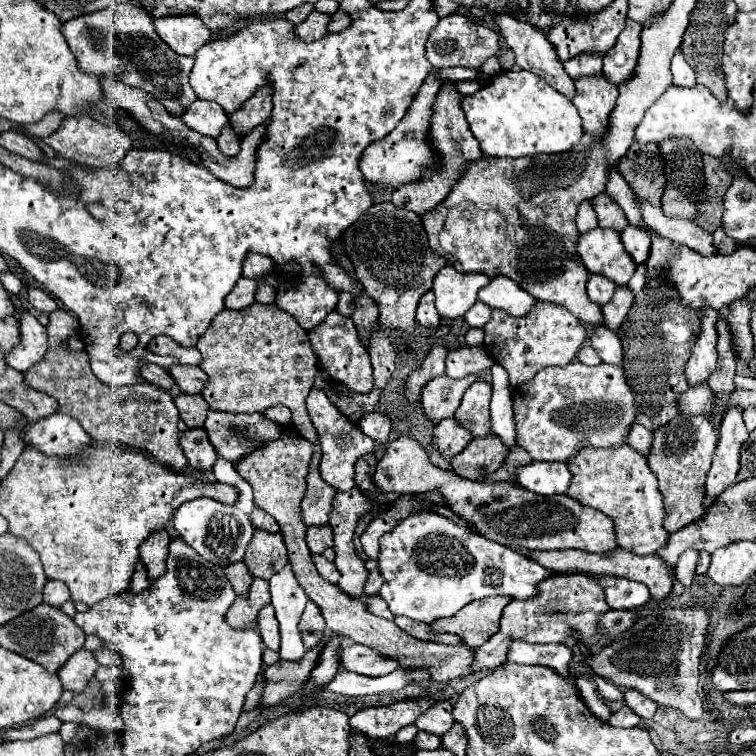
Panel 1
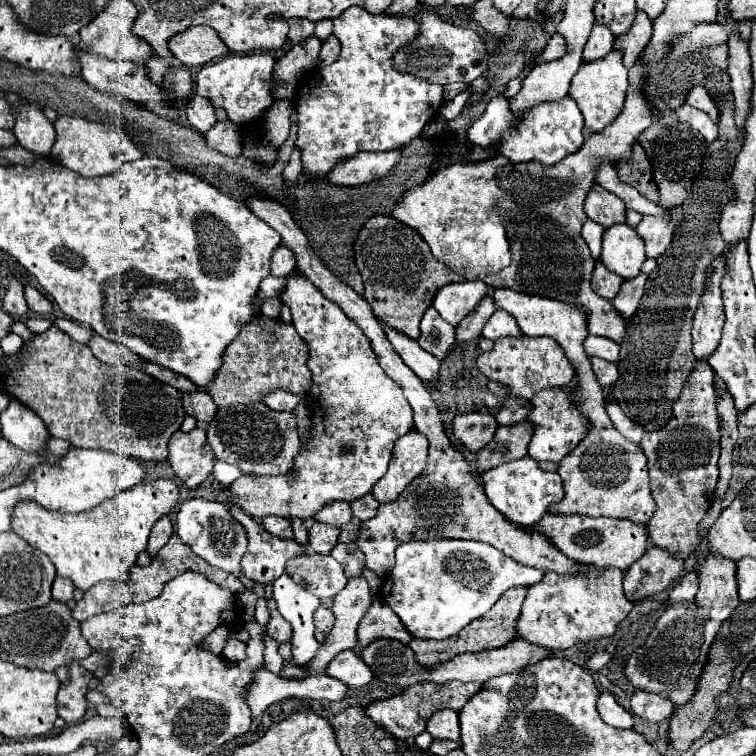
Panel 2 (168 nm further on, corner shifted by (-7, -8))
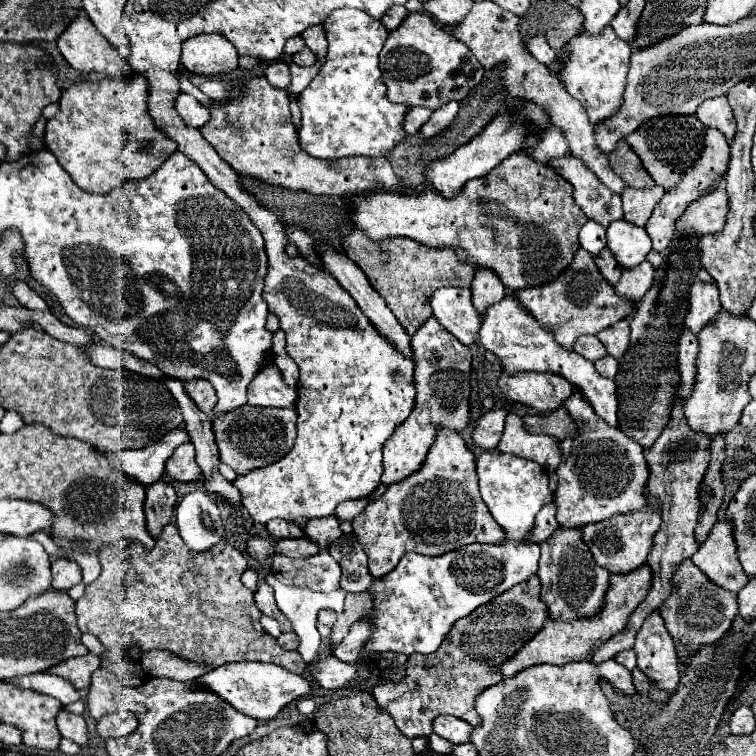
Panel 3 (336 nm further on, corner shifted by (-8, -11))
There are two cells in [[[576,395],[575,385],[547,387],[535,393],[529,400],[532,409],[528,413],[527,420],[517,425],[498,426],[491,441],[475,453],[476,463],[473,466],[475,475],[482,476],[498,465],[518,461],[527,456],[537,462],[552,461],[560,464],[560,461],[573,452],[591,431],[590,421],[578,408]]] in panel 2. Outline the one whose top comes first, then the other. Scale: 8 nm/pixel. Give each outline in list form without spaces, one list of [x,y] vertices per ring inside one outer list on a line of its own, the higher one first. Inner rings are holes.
[[[575,385],[556,386],[541,389],[530,398],[532,406],[528,413],[527,421],[533,426],[532,438],[529,444],[529,456],[534,461],[552,461],[560,464],[560,461],[573,452],[581,444],[588,432],[591,431],[591,423],[586,414],[578,408],[577,389]]]
[[[523,420],[517,425],[498,426],[491,441],[475,453],[473,472],[476,476],[503,463],[518,461],[529,456],[529,444],[532,438],[533,426]]]

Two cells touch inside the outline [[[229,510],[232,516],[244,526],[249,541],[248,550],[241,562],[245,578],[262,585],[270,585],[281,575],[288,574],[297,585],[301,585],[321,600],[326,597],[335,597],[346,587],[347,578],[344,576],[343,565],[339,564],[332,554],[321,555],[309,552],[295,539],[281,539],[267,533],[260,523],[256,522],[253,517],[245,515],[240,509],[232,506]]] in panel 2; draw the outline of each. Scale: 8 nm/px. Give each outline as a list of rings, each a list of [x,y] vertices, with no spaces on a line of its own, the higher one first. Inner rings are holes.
[[[229,507],[232,516],[240,521],[246,531],[247,539],[249,541],[248,550],[246,550],[245,557],[242,557],[242,572],[245,578],[251,579],[255,583],[262,585],[270,585],[274,580],[278,579],[281,575],[285,574],[286,562],[294,557],[299,557],[307,553],[307,548],[299,545],[295,539],[281,539],[267,533],[263,526],[256,522],[253,517],[245,515],[240,509]]]
[[[307,551],[286,562],[285,574],[321,600],[335,597],[347,584],[343,565],[332,554]]]

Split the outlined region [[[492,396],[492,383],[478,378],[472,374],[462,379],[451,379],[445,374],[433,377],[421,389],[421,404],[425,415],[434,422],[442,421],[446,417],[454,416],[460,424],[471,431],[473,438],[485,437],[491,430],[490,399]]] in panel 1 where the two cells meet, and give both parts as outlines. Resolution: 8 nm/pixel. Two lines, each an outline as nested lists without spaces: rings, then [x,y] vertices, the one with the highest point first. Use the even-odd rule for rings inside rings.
[[[443,374],[427,381],[426,386],[421,389],[420,398],[425,415],[434,422],[454,416],[463,394],[476,378],[478,374],[462,379],[451,379]]]
[[[476,378],[463,394],[454,417],[471,431],[473,438],[485,437],[491,430],[490,399],[492,383]]]

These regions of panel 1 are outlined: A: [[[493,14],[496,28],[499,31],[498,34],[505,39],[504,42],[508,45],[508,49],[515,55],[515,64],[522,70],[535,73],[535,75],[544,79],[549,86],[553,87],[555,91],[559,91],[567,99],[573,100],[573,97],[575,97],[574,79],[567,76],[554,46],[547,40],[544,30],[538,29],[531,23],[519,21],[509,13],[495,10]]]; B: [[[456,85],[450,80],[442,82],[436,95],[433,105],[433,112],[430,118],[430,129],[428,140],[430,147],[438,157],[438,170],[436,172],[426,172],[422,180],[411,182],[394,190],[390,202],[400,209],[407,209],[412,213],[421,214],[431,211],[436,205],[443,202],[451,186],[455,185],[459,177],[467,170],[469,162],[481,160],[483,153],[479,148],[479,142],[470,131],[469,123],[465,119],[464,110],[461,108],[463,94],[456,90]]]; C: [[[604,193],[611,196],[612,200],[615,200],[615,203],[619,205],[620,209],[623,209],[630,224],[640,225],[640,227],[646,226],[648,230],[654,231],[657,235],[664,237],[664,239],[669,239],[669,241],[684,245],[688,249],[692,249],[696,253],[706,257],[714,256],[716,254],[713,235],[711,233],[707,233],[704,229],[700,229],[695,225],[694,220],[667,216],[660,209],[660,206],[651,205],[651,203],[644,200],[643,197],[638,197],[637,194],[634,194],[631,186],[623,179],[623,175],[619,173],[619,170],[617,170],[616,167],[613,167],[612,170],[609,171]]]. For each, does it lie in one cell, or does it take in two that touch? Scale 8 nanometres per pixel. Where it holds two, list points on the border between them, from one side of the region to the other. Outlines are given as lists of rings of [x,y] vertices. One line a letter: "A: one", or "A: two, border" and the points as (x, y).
A: one
B: one
C: two, border (634, 194), (640, 221), (644, 225)

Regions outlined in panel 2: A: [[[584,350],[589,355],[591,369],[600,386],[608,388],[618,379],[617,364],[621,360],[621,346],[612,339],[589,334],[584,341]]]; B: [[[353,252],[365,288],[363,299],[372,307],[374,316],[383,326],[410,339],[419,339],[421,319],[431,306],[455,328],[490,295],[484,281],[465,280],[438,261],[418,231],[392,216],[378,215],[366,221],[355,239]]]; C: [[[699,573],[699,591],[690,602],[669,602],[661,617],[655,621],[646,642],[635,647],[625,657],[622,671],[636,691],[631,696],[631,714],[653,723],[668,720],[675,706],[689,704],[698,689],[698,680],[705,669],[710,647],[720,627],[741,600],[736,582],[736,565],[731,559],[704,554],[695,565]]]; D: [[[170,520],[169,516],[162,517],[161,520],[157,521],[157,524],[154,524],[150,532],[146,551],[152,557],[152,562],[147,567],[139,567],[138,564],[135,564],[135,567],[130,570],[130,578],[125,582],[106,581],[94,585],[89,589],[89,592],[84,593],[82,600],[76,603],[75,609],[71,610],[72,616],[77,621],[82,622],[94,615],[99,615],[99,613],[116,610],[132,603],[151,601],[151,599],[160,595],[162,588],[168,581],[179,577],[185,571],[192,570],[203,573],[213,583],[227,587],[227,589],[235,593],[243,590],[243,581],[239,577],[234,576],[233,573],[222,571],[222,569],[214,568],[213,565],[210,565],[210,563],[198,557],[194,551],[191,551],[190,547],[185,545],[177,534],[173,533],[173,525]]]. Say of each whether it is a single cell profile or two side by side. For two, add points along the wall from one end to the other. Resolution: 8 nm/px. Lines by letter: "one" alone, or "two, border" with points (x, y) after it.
A: two, border (589, 357), (597, 356), (616, 364)
B: two, border (465, 280), (444, 284), (433, 295), (432, 305)
C: two, border (636, 689), (640, 688), (663, 696), (675, 705)
D: two, border (173, 533), (157, 555), (152, 558)

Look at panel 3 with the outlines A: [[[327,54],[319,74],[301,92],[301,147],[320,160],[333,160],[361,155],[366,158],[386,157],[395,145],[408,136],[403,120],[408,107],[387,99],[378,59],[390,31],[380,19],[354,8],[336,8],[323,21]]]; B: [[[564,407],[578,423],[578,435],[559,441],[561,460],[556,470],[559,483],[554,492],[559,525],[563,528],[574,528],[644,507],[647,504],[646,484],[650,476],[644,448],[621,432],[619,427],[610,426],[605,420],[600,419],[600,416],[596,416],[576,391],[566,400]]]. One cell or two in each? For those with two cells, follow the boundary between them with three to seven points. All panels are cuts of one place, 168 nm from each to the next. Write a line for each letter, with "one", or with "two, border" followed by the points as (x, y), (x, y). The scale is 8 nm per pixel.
A: one
B: one

